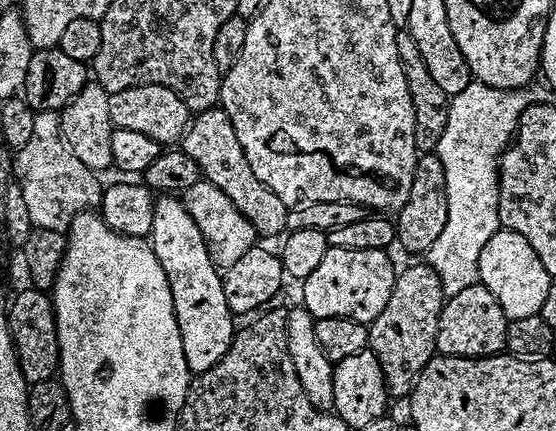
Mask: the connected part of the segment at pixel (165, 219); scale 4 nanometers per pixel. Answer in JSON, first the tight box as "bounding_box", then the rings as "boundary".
{"bounding_box":[148,195,236,374],"boundary":[[[162,195],[155,200],[148,240],[154,247],[156,259],[160,259],[160,267],[164,267],[164,275],[172,291],[176,323],[184,343],[184,359],[191,374],[208,371],[208,367],[215,365],[226,354],[236,332],[235,314],[230,312],[224,299],[222,273],[208,255],[200,227],[196,227],[192,215],[188,215],[184,203],[177,196]]]}

